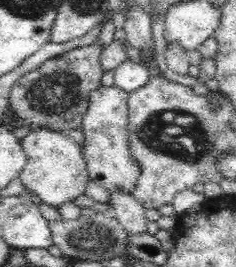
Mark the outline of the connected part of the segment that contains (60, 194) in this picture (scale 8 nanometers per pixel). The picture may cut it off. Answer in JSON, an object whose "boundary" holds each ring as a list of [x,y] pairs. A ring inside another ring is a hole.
{"boundary":[[[40,127],[37,131],[28,133],[21,140],[21,145],[27,163],[18,179],[29,189],[31,197],[57,209],[84,195],[90,180],[85,157],[81,145],[76,143],[67,132],[54,132]]]}

